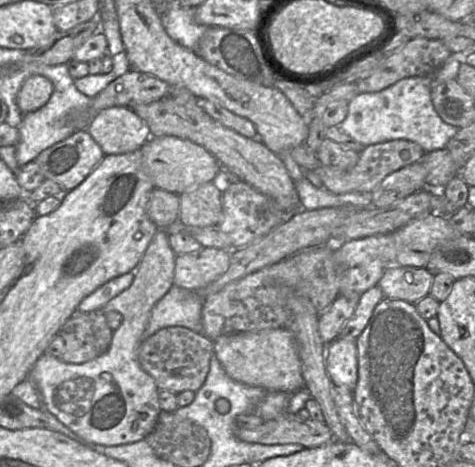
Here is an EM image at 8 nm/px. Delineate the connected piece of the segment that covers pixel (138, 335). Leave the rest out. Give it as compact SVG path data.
M158 230L136 268L135 277L130 287L111 299L100 310L103 314L116 311L123 317L122 323L113 332L107 351L82 364L66 363L44 353L29 373L27 379L34 380L34 385L43 398L47 410L71 431L87 441L104 446L134 443L147 438L156 425L162 412L158 399L159 388L154 379L141 368L138 362L138 351L141 343L146 340L144 332L151 309L174 285L175 257L176 254L170 246L168 234L165 230Z

